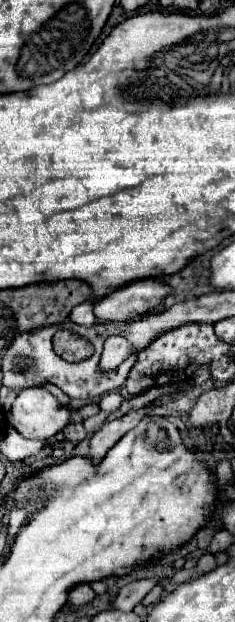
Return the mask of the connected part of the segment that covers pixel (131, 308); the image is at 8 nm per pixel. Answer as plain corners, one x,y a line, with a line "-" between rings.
154,279
132,281
118,287
94,305
94,315
100,321
134,321
148,313
168,295
168,285

